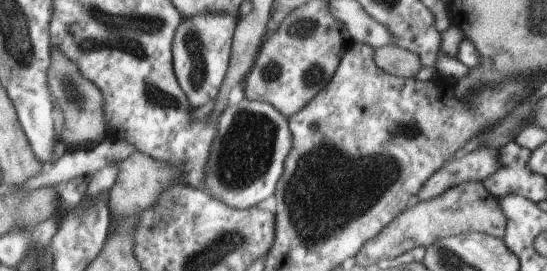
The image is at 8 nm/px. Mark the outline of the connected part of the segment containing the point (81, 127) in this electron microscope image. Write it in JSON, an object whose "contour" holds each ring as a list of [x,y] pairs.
{"contour":[[[53,46],[53,66],[49,71],[49,84],[56,99],[58,108],[65,116],[65,127],[61,134],[61,145],[67,149],[76,149],[101,143],[106,139],[105,100],[99,87],[86,79],[79,70],[78,64],[72,61],[60,47]]]}

